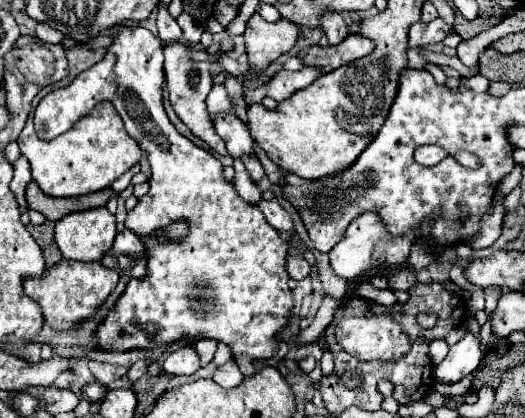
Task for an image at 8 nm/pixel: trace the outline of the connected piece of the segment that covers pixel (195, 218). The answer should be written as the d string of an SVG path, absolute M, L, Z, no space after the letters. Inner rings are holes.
M118 26L118 32L112 36L112 44L108 46L106 56L98 64L82 72L72 84L58 88L40 100L34 114L36 134L42 140L52 140L72 130L74 124L90 114L99 102L110 100L122 116L128 134L140 144L144 152L148 152L148 160L152 166L150 192L142 196L140 202L128 212L126 228L134 230L140 236L150 236L158 228L168 226L172 220L178 218L186 218L190 224L190 232L180 244L158 244L146 238L148 274L146 278L132 278L128 282L114 310L98 328L96 346L110 352L122 352L130 348L152 348L152 342L154 346L160 346L162 342L182 340L184 336L190 340L214 338L216 342L224 342L232 348L242 374L248 376L248 360L270 358L276 354L274 334L286 324L292 310L292 296L288 286L290 276L286 272L288 244L280 240L278 232L266 222L266 218L254 204L244 202L236 194L232 182L228 182L222 174L222 164L210 152L198 148L194 142L178 134L178 130L172 126L162 106L162 64L162 40L158 36L142 26ZM120 328L128 330L122 340L116 338Z

